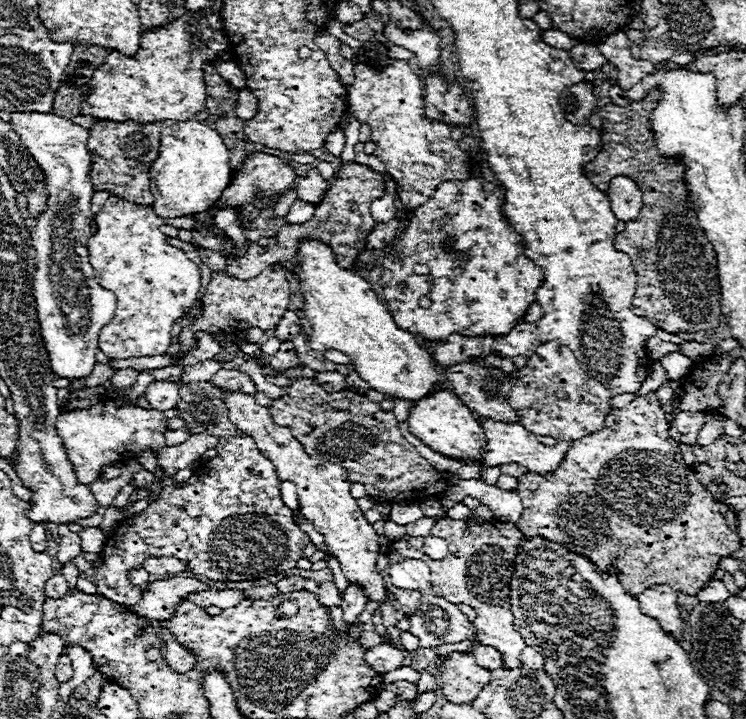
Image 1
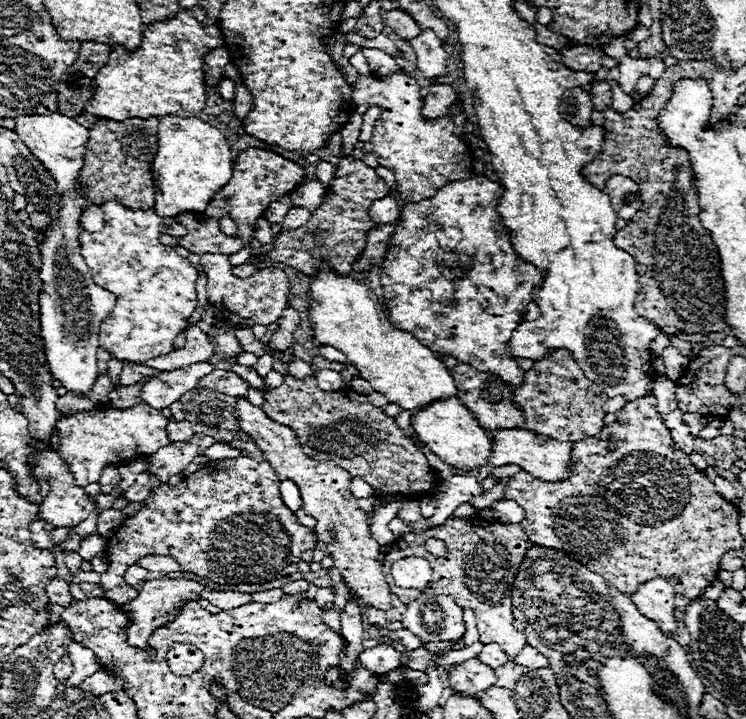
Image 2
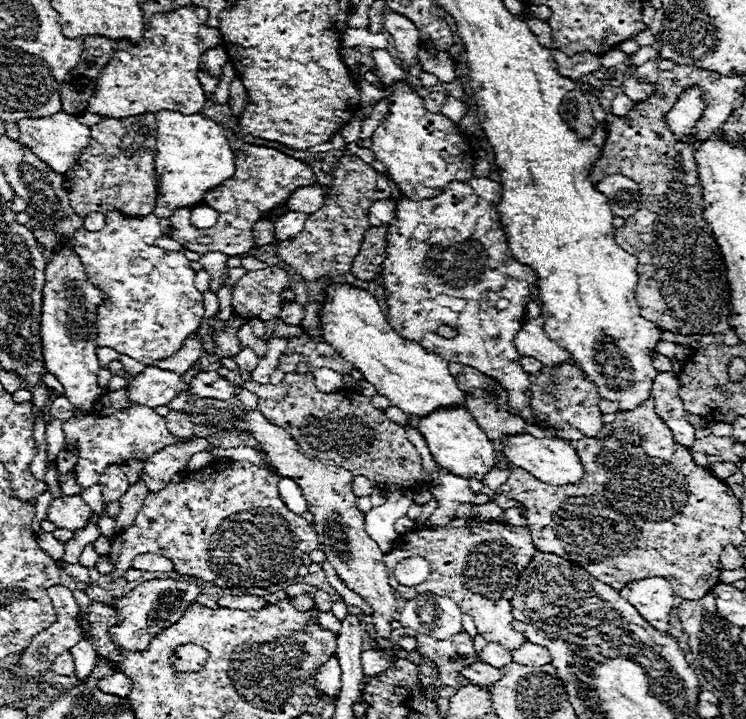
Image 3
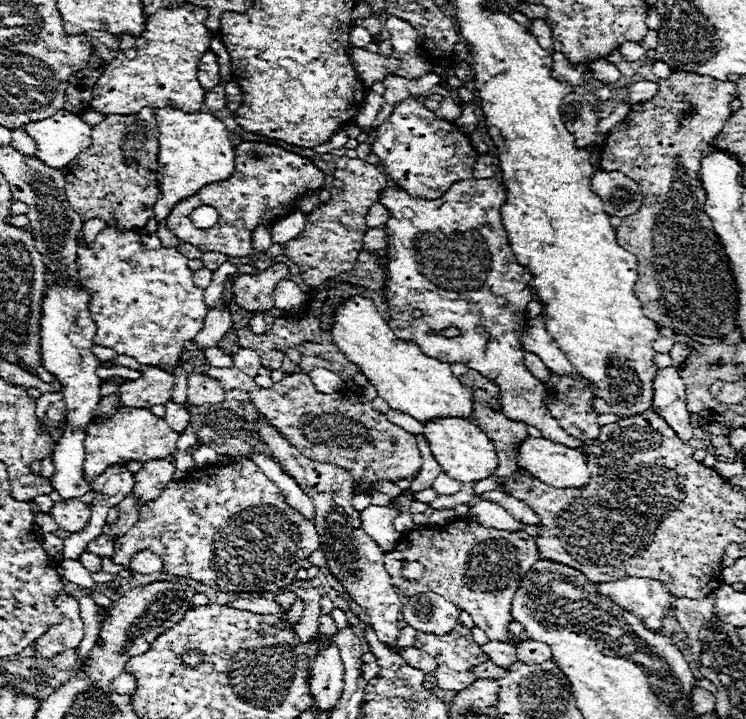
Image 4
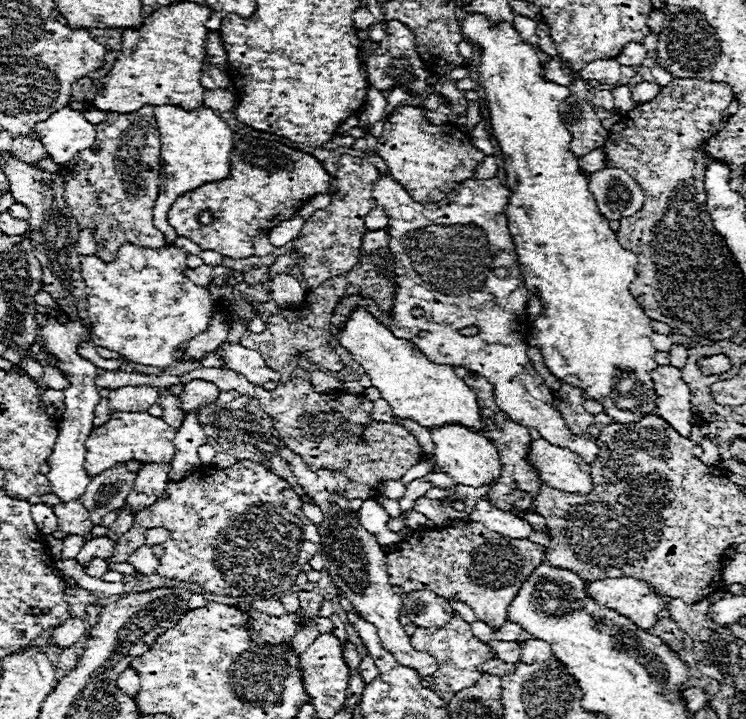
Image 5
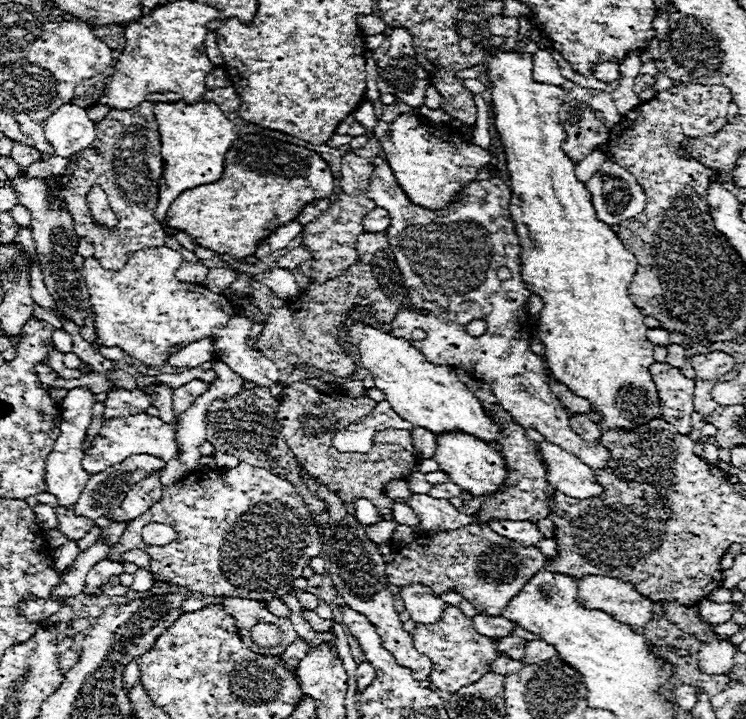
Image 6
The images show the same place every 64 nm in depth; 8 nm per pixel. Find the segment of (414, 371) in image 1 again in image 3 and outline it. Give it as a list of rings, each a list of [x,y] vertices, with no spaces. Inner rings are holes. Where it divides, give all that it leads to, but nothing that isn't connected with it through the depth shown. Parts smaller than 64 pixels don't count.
[[[336,282],[326,284],[324,292],[326,300],[320,310],[324,342],[334,346],[346,362],[358,368],[364,380],[376,386],[378,394],[384,394],[392,406],[398,406],[402,412],[414,416],[426,416],[444,406],[464,406],[464,392],[450,374],[448,362],[432,352],[426,352],[418,342],[406,340],[394,332],[370,292]]]

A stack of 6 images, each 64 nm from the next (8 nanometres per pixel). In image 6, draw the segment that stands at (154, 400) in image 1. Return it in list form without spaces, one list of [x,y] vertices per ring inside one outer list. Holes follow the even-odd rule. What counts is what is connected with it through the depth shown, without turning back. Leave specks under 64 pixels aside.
[[[136,388],[136,390],[110,390],[104,402],[104,418],[116,418],[120,414],[138,414],[140,410],[150,408],[150,396]]]

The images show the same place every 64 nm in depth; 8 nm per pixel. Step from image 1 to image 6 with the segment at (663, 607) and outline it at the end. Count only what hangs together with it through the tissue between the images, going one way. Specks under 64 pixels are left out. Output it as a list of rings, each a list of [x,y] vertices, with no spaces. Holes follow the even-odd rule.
[[[586,576],[578,580],[578,598],[586,606],[600,608],[620,622],[644,628],[654,616],[654,602],[642,596],[634,584],[608,576]]]

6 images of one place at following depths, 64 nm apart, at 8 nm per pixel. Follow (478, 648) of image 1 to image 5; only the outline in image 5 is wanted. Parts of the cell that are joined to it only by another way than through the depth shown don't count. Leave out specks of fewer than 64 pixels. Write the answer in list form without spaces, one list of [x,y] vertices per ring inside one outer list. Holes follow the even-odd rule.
[[[490,640],[488,646],[494,650],[494,656],[500,662],[516,664],[520,660],[520,644],[518,642],[500,642],[500,640]]]

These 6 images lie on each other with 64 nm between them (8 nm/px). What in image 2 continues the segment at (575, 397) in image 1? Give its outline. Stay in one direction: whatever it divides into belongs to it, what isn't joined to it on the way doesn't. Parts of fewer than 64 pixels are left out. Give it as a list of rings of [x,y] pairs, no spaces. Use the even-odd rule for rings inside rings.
[[[550,350],[546,358],[534,360],[534,366],[524,372],[524,382],[512,392],[512,402],[524,414],[528,430],[566,442],[588,438],[604,428],[606,400],[604,390],[584,376],[568,350]]]

